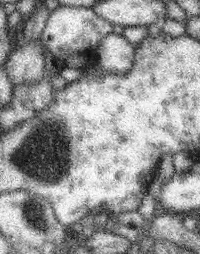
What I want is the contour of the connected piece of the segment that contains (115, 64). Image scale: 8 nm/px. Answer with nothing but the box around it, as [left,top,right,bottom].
[95,34,134,74]

